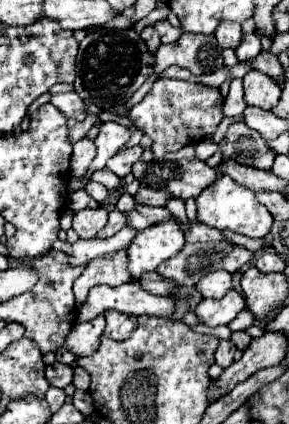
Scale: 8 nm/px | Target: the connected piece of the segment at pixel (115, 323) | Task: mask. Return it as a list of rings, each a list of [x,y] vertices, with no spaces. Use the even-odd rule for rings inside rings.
[[[105,311],[105,319],[107,319],[107,325],[105,325],[103,335],[115,341],[125,341],[137,327],[135,317],[119,313],[119,311]]]

